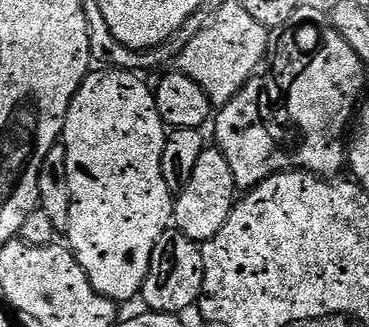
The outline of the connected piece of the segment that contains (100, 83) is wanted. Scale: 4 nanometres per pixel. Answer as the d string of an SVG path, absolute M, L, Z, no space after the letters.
M96 70L86 76L64 118L62 146L66 153L68 197L72 200L66 243L88 274L92 288L124 305L127 299L143 292L154 245L174 223L174 193L162 177L166 124L156 108L153 88L147 87L137 72Z

